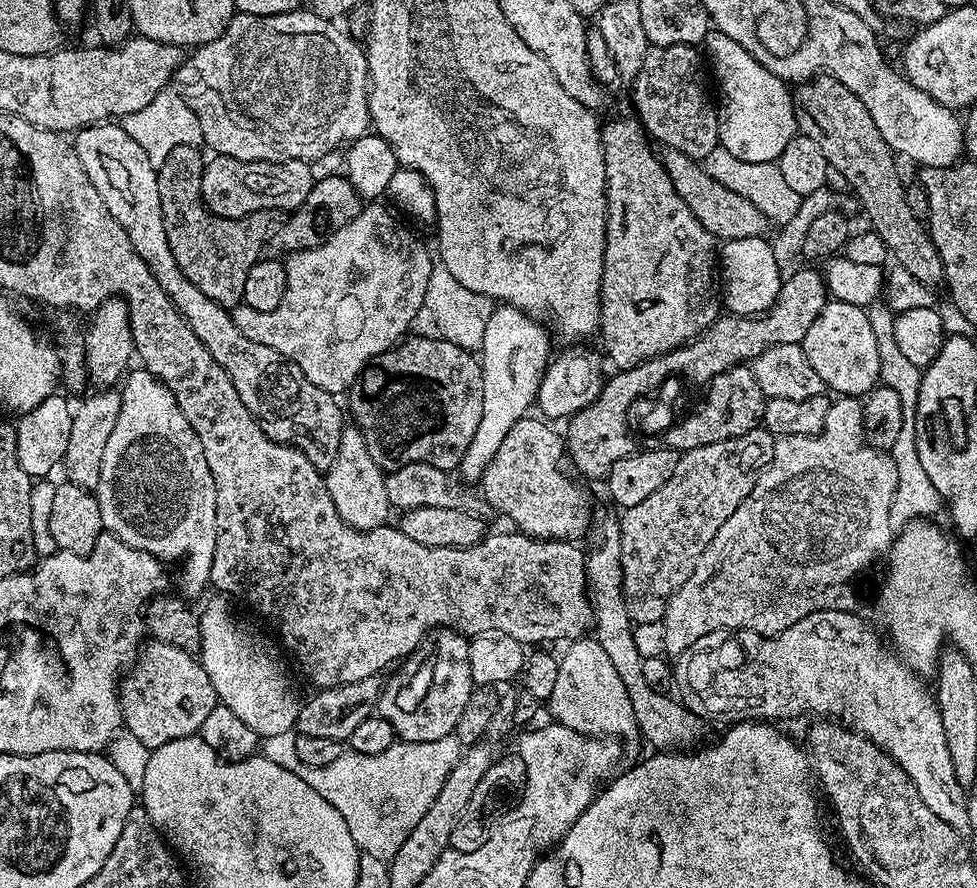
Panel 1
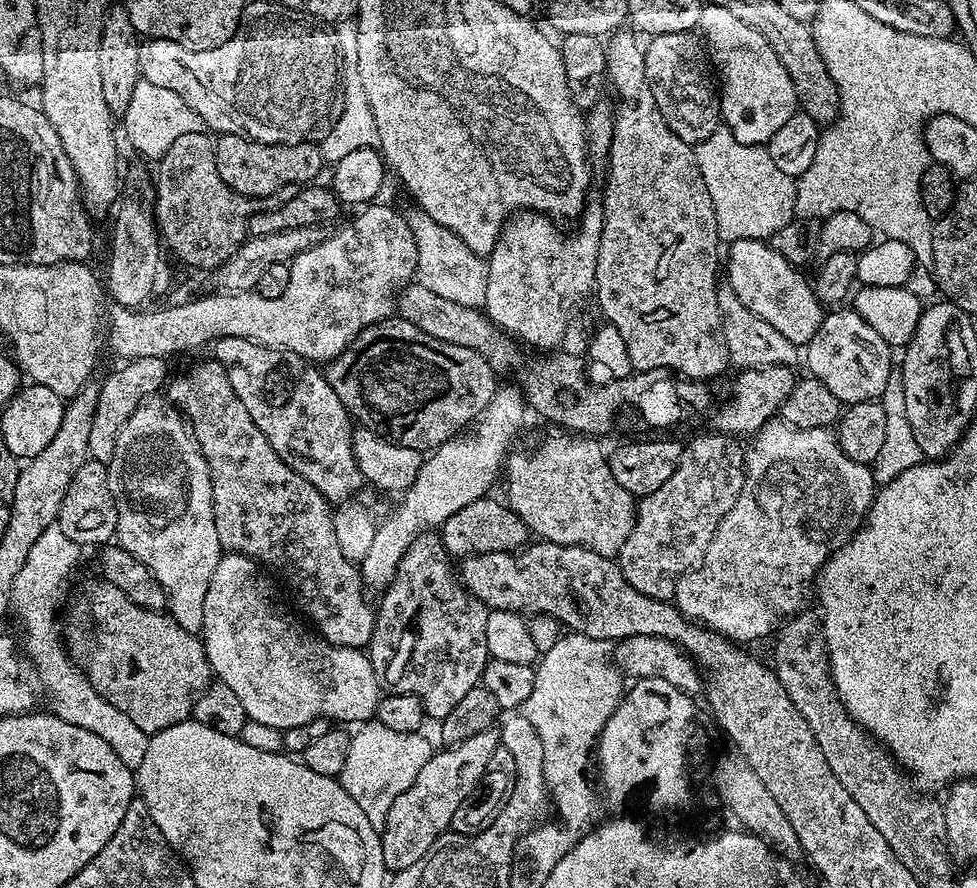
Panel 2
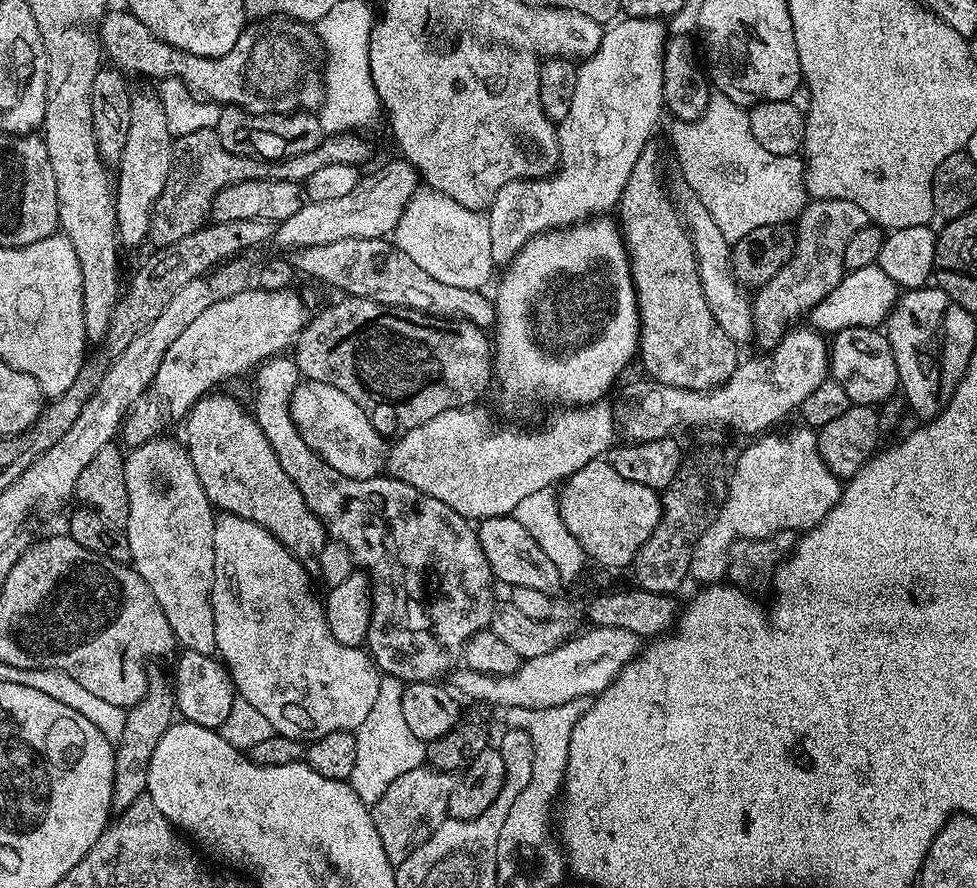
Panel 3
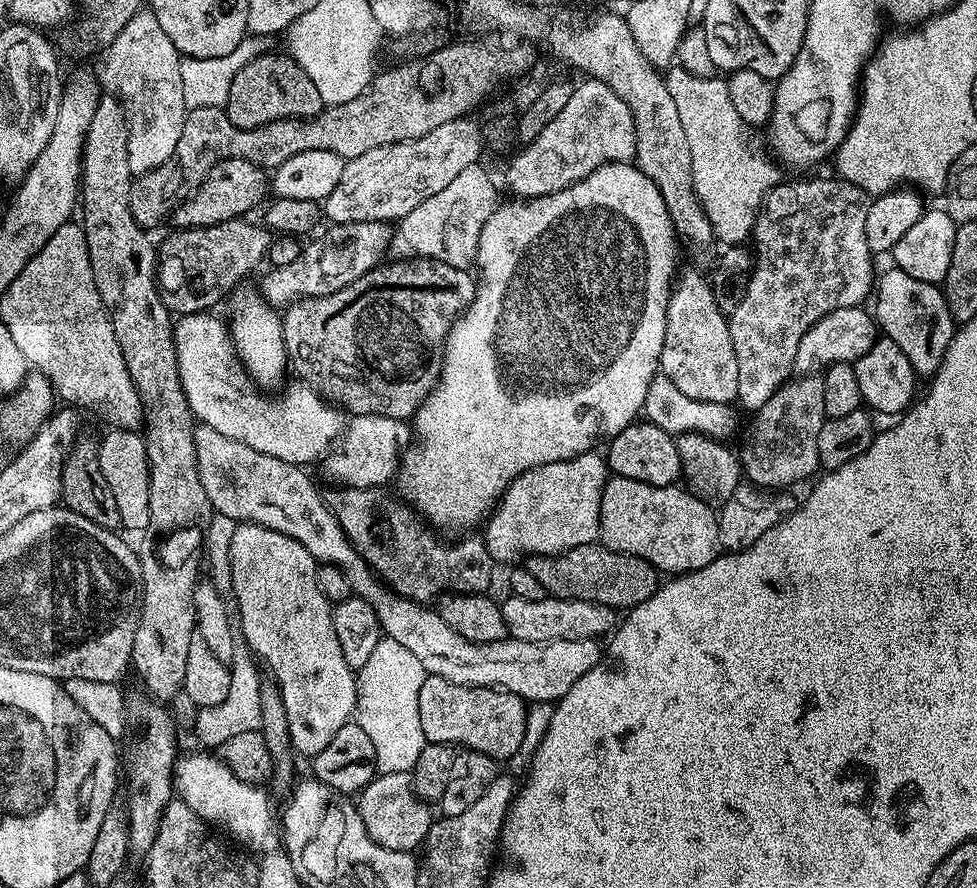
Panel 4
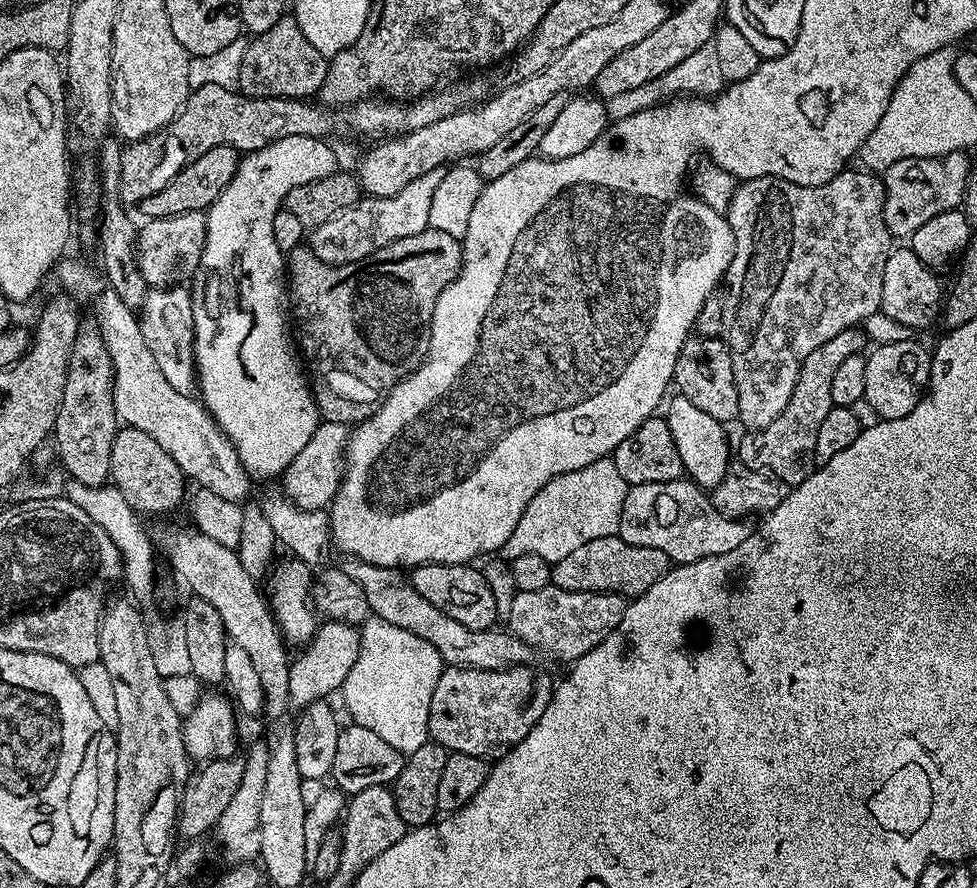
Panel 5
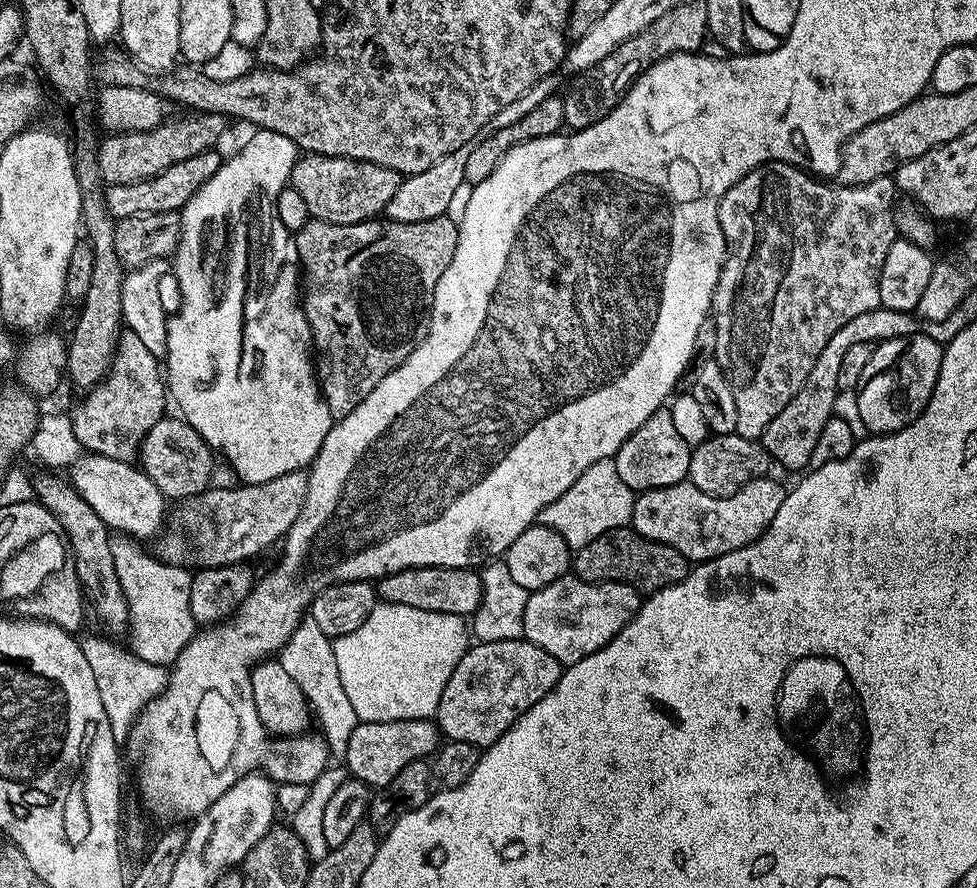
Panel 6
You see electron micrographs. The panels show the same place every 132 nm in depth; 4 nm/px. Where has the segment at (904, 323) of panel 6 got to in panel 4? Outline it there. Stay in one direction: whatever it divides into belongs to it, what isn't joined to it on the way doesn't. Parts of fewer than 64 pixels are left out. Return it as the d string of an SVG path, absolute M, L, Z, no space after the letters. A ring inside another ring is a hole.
M820 374L797 375L781 385L770 402L751 413L752 421L738 447L738 457L743 475L753 485L764 490L784 490L787 484L811 481L817 475L820 468L818 434L822 434L826 419L822 406L823 381Z

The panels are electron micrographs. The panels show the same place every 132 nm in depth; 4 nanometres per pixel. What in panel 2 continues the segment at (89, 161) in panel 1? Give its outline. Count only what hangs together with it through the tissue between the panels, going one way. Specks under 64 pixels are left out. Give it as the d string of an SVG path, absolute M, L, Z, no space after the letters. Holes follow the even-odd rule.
M233 336L220 337L211 345L210 351L222 370L226 370L226 378L230 378L230 386L234 386L234 394L238 394L250 418L254 418L254 426L266 434L266 442L270 442L274 454L278 454L294 474L302 474L302 478L306 478L306 482L310 482L310 486L329 502L351 500L360 487L365 487L366 481L352 452L354 421L342 406L338 394L334 394L327 375L316 369L319 367L282 348L267 348L253 340Z

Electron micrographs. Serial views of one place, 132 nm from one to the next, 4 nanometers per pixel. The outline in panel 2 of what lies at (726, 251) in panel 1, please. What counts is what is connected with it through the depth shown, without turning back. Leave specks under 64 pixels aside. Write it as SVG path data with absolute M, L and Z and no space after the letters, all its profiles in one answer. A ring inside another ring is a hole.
M733 240L727 248L725 279L738 300L797 348L807 347L826 315L823 304L810 287L809 279L807 282L795 265L786 262L778 250L763 240Z

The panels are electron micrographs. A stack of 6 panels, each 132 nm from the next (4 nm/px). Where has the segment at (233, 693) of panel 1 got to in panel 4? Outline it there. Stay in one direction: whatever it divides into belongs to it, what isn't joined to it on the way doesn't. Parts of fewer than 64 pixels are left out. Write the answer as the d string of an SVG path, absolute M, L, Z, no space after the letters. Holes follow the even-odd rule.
M237 523L236 528L232 532L232 537L228 540L228 564L232 567L232 596L236 599L236 608L234 604L234 612L240 615L240 626L238 624L238 632L245 636L249 649L253 652L255 659L259 661L265 668L268 667L272 671L274 687L280 693L282 698L282 706L286 710L286 718L288 719L288 733L292 739L292 747L297 753L300 752L305 758L311 758L318 754L318 750L326 747L326 742L330 742L330 738L334 738L334 734L338 734L338 730L342 730L344 724L349 723L353 719L356 711L356 677L357 673L346 662L346 654L342 654L342 646L338 646L338 634L334 634L334 622L332 621L333 605L324 597L322 590L318 590L318 578L316 570L318 561L312 557L310 550L306 550L306 546L302 546L302 542L294 542L294 538L286 538L286 534L278 534L278 530L270 530L266 526L258 526L257 524Z

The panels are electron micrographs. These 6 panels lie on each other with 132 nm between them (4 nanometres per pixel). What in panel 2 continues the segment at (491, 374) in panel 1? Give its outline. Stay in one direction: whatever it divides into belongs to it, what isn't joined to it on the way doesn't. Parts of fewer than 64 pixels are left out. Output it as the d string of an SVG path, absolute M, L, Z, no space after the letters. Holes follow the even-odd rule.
M595 198L585 203L578 217L580 232L572 232L569 236L559 232L557 221L543 212L525 210L515 213L501 227L494 250L486 257L488 277L482 308L488 319L529 349L559 349L568 332L576 303L587 292L589 295L596 283L603 221L603 203ZM497 387L488 409L479 421L480 426L473 427L466 434L469 436L447 440L433 451L418 470L418 478L414 478L412 485L399 497L400 505L385 520L381 519L377 523L374 542L369 546L366 558L358 562L365 589L372 591L373 588L376 594L383 593L396 573L398 562L419 536L429 530L439 529L446 518L450 518L450 514L458 514L462 506L470 506L470 502L485 499L491 493L488 491L501 473L502 463L509 451L508 443L519 430L526 413L523 395L515 387L512 388Z

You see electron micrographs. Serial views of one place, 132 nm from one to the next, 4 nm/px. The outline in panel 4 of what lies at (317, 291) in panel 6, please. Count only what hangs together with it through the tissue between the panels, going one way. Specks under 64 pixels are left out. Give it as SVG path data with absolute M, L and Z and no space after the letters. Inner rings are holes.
M408 259L412 260L396 260L393 264L381 263L366 274L362 274L362 278L343 284L334 294L306 296L302 300L295 300L293 304L289 304L287 308L283 309L282 334L284 335L284 345L291 371L293 373L296 371L295 375L305 384L309 384L311 388L315 388L325 400L339 406L345 413L352 416L378 414L395 420L411 421L422 406L424 399L432 393L436 383L440 380L440 371L444 368L444 343L453 322L458 319L460 313L468 311L476 297L477 277L473 273L471 276L471 271L468 268L446 266L446 262L438 262L437 260Z

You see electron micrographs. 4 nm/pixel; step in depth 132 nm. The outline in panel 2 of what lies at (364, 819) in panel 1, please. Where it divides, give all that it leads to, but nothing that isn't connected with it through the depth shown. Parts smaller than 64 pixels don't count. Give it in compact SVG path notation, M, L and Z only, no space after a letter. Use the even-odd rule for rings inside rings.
M377 722L361 723L351 737L350 754L346 754L346 764L338 779L346 794L358 802L359 809L366 814L373 828L379 830L384 827L384 819L394 798L398 798L402 790L410 790L414 778L418 778L418 770L422 770L432 756L434 745L424 734L395 733Z

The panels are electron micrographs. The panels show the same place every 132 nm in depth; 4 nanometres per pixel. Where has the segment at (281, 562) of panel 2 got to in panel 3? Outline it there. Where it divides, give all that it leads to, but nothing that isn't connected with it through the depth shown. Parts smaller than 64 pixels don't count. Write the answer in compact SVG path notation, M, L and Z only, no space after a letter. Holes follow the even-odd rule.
M216 390L204 396L188 411L183 421L183 439L186 441L190 462L194 462L198 482L202 482L202 490L206 490L213 509L258 522L258 526L270 530L270 534L274 534L274 538L278 538L278 542L282 542L282 546L286 546L299 560L315 561L326 539L324 524L306 506L298 486L294 486L286 470L282 470L282 462L278 462L266 434L262 434L258 426L255 415L245 405L244 408L234 397L223 396L220 390Z

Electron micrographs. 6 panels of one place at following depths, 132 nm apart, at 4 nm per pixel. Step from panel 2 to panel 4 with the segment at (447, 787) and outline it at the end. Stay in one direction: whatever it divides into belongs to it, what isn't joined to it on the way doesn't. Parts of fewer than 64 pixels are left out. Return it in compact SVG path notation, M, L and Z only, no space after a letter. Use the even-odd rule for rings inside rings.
M381 772L358 793L358 811L370 838L386 850L415 853L423 845L434 819L427 803L416 797L407 772Z

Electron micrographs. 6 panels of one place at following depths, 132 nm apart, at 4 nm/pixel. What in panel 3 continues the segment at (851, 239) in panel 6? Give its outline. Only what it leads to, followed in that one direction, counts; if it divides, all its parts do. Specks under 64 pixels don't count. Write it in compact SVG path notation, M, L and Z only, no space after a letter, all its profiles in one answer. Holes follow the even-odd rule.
M812 200L804 205L794 224L796 245L794 246L794 254L790 258L790 262L786 262L782 266L782 270L778 270L778 274L774 274L774 278L770 278L770 282L761 284L759 288L755 289L754 295L751 297L752 335L754 344L760 347L757 349L773 349L793 325L797 323L795 320L799 316L802 316L802 318L807 317L811 309L822 302L838 286L846 273L844 266L846 242L850 242L850 238L854 238L854 234L858 234L858 230L869 227L869 224L868 216L862 210L858 210L858 206L854 206L854 202L846 202L845 200Z

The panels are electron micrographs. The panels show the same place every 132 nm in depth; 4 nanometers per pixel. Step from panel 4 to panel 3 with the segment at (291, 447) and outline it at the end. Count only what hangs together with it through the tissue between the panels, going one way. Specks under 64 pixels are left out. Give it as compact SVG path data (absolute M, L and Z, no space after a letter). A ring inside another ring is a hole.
M304 380L292 395L292 417L310 450L314 450L338 474L355 480L370 480L381 475L386 464L386 440L374 430L370 418L338 386Z

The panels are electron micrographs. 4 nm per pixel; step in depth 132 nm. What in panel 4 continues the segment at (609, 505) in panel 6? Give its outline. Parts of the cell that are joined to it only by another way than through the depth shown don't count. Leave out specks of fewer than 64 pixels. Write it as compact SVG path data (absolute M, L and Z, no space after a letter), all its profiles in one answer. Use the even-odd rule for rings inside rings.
M597 451L583 452L574 459L546 463L523 472L501 496L499 504L489 515L484 533L487 552L495 563L515 563L523 555L559 556L578 546L595 543L600 535L601 498L610 469L607 459Z

